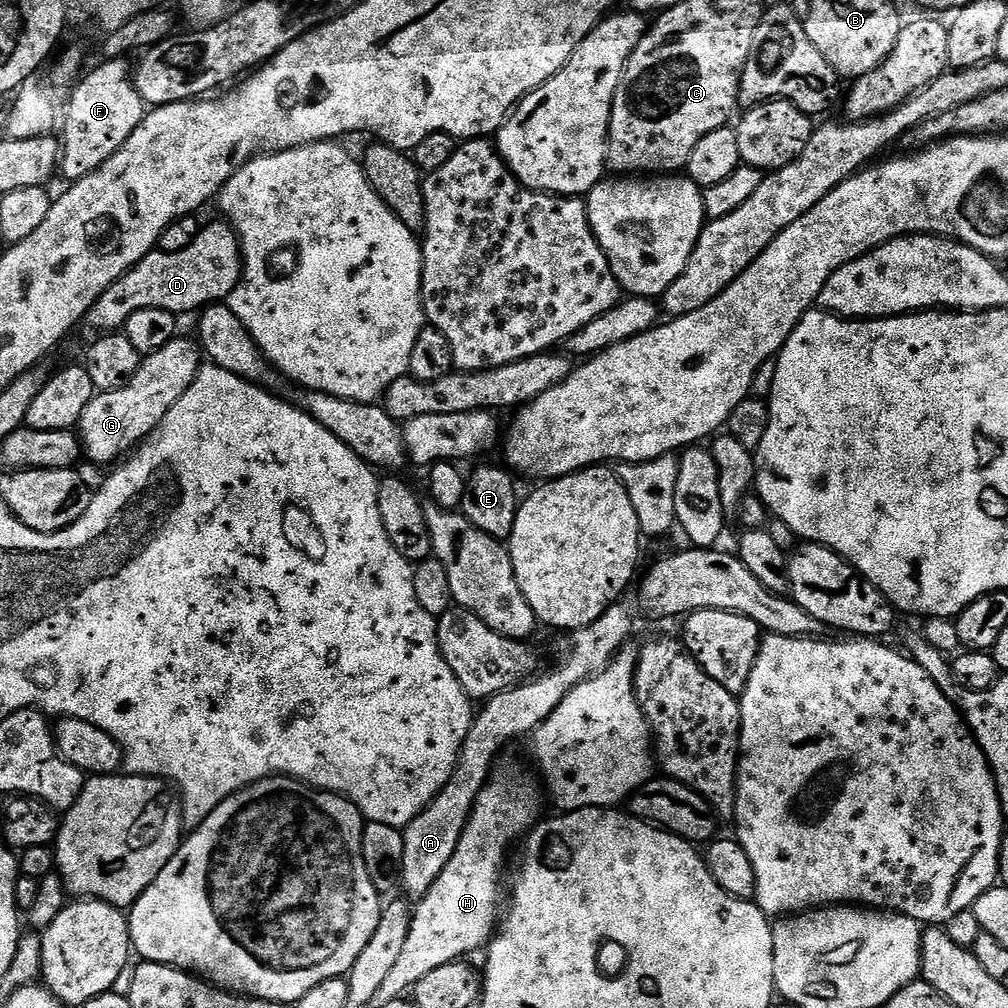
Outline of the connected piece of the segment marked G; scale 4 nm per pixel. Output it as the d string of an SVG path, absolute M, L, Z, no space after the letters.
M177 338L166 342L162 350L141 359L138 374L134 374L134 378L126 386L122 386L122 390L101 392L92 399L92 404L86 406L78 425L82 452L87 459L89 456L96 464L115 465L159 429L166 414L180 401L182 394L186 394L186 390L200 373L202 353L189 340Z

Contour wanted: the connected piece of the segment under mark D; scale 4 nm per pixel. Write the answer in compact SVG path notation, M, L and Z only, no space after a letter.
M205 223L198 238L194 238L186 250L154 250L142 258L142 262L134 265L124 277L114 282L114 286L105 290L98 302L94 302L86 317L87 323L92 323L97 333L112 334L123 329L126 318L130 318L134 310L153 308L177 314L195 313L209 304L227 301L242 275L242 249L231 224L219 223Z

